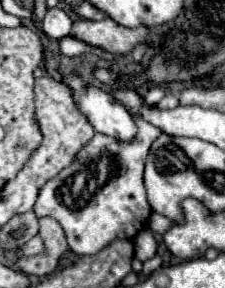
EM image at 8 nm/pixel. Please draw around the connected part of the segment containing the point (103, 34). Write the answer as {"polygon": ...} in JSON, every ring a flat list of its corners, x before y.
{"polygon":[[76,19,70,31,70,37,78,37,80,41,100,47,108,53,130,53,134,45,140,41,148,39,148,29,144,25,140,27,122,27,114,23,112,19,102,19,102,21,88,21,88,19]]}

